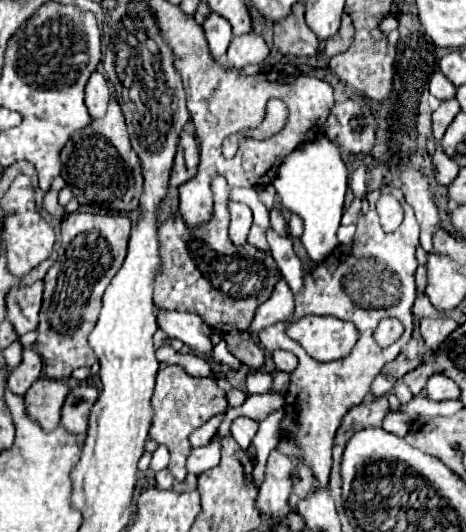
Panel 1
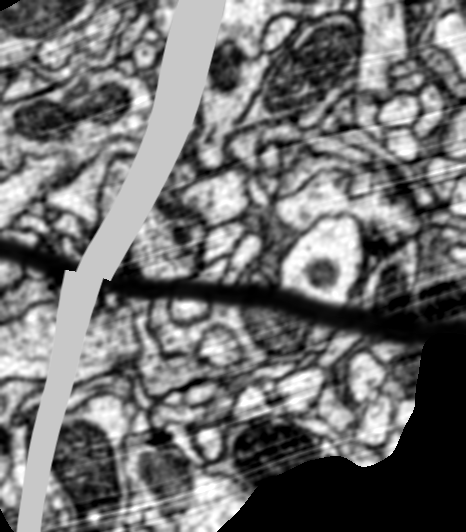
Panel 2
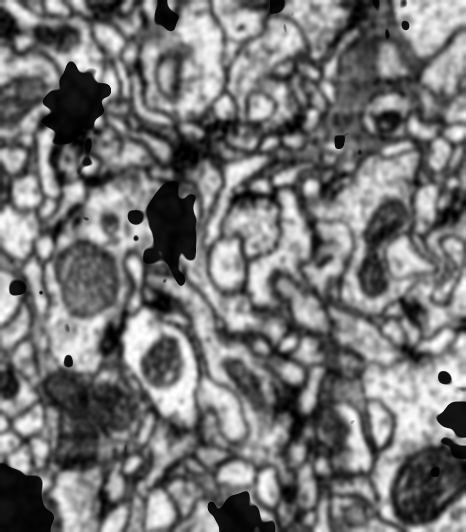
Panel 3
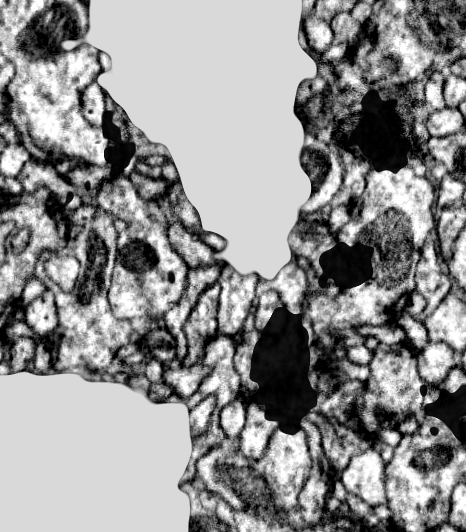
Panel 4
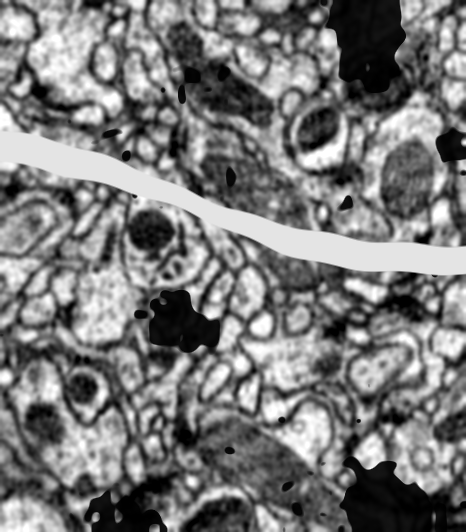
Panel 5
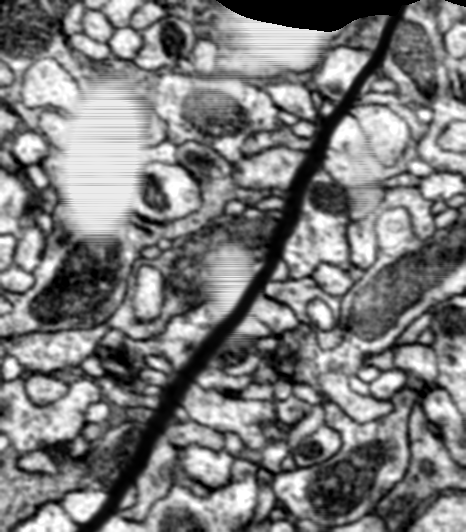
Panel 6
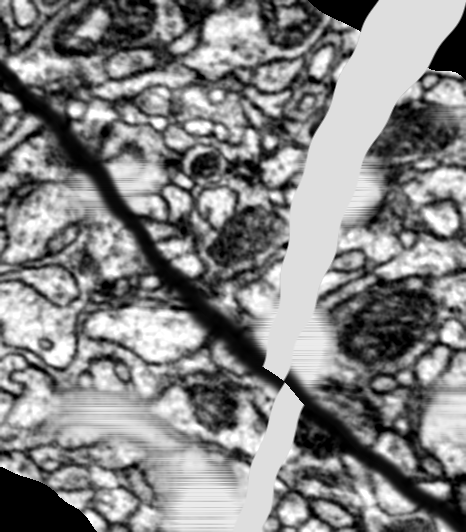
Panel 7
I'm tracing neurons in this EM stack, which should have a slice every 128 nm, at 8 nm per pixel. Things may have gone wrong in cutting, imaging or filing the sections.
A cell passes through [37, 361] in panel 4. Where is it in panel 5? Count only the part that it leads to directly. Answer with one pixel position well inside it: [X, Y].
[25, 336]

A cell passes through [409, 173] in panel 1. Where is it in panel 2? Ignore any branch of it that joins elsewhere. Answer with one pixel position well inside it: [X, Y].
[343, 340]

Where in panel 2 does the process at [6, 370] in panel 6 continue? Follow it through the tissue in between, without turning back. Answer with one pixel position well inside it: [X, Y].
[324, 52]

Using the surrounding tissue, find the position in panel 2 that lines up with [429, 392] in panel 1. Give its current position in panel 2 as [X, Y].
[197, 434]

